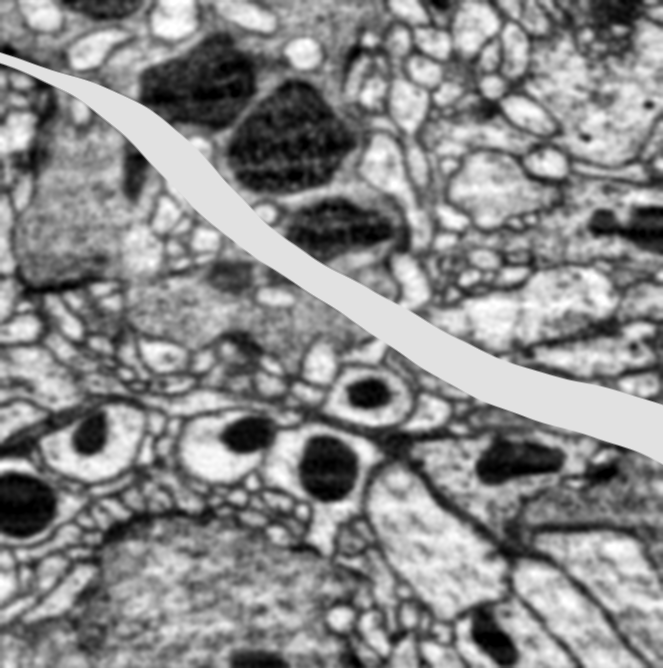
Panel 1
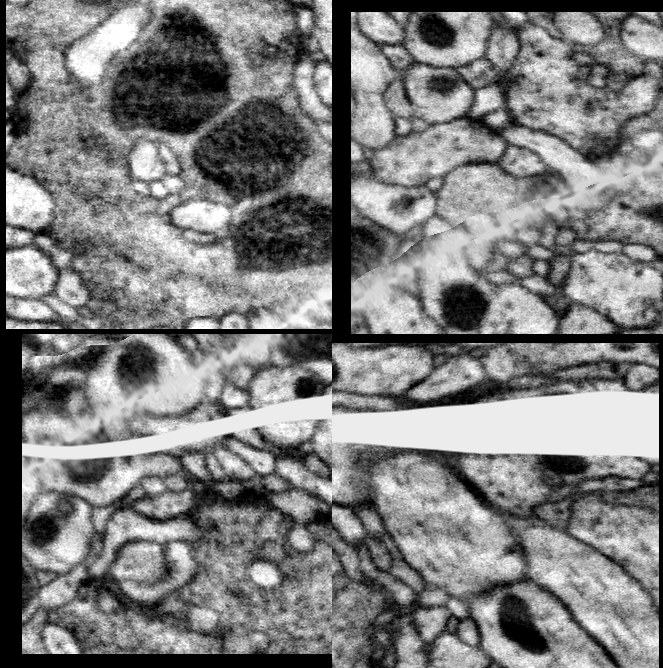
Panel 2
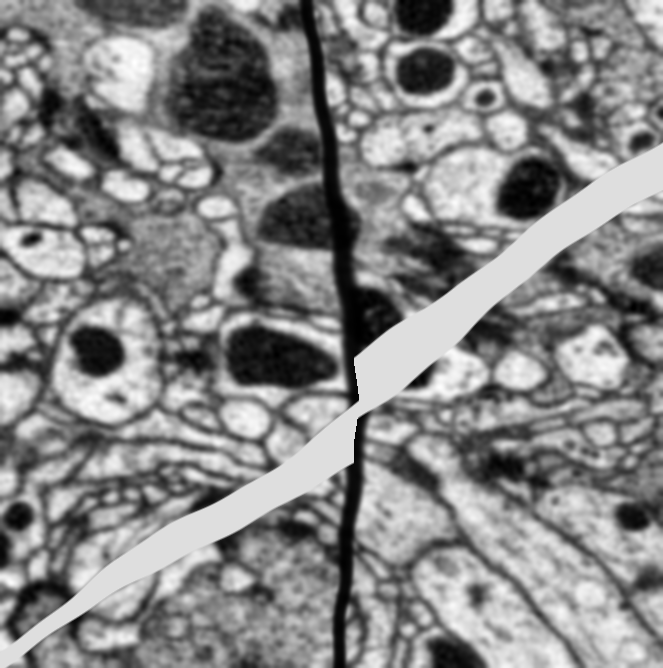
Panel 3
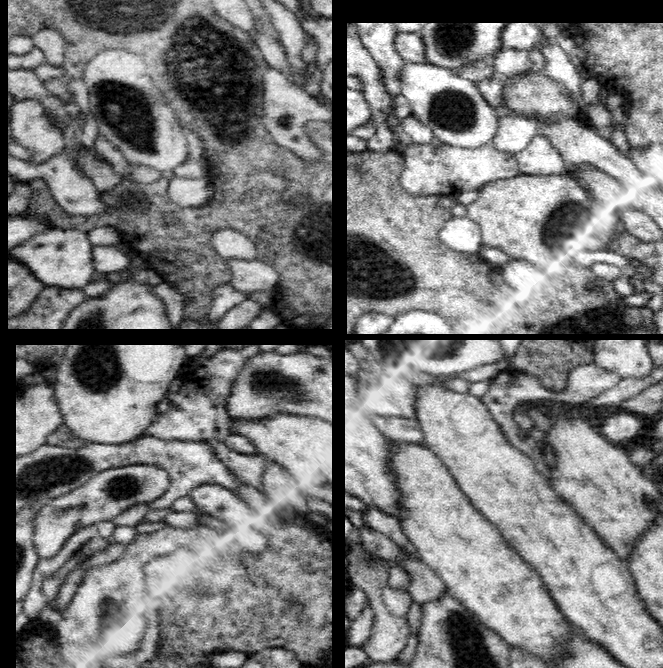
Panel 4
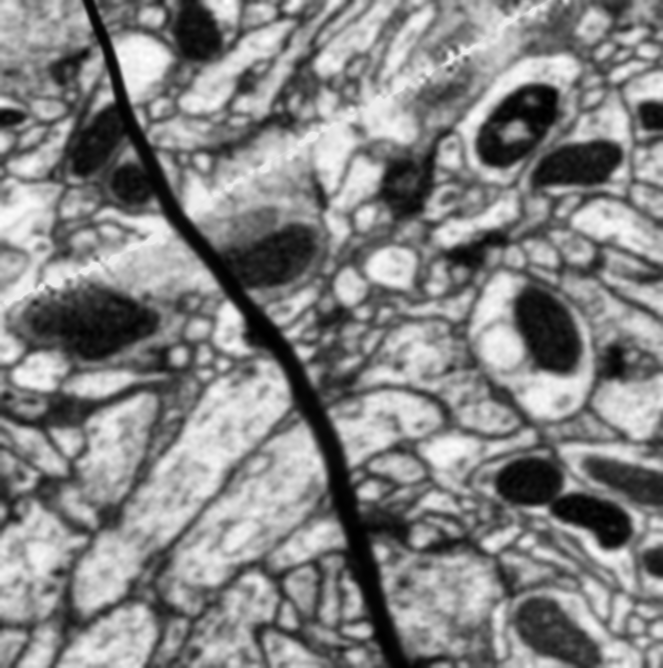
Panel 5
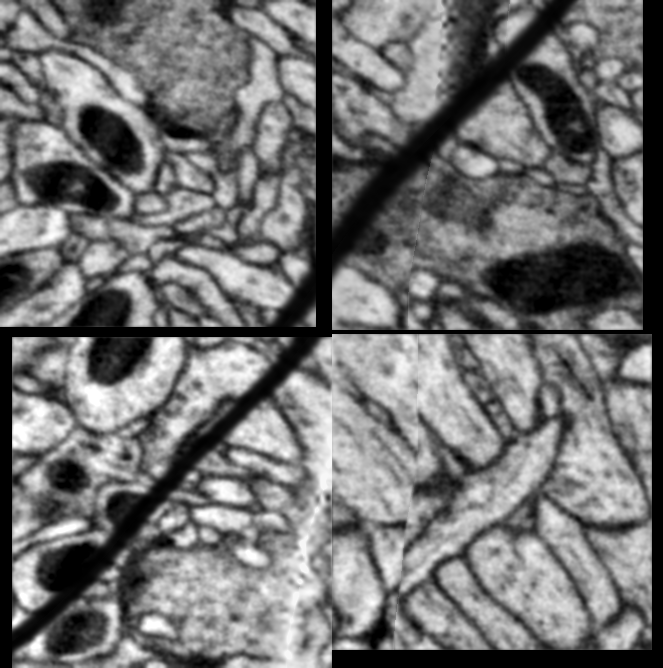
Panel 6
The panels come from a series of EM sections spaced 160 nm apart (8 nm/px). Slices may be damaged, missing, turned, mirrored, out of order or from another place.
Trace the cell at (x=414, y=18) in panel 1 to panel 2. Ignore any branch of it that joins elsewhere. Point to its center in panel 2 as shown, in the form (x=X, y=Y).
(x=377, y=27)

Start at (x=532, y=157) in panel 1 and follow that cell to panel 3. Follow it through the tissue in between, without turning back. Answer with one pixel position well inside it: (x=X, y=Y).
(x=508, y=130)

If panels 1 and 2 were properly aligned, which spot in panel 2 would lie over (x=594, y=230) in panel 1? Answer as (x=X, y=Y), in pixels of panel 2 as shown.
(x=631, y=219)

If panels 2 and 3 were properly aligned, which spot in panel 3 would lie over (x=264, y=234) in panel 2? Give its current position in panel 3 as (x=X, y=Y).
(x=288, y=218)

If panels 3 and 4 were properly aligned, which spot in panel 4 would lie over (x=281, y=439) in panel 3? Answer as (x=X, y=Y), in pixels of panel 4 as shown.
(x=280, y=468)

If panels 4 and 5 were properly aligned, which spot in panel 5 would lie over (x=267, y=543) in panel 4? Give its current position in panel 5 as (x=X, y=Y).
(x=381, y=556)

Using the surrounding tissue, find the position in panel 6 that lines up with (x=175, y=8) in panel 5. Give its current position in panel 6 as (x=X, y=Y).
(x=484, y=33)

